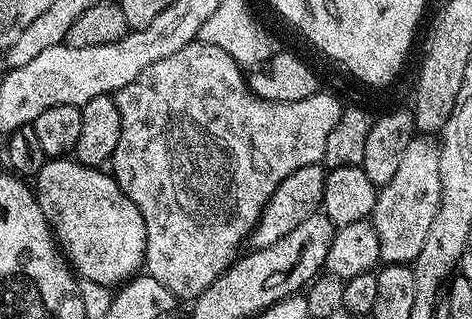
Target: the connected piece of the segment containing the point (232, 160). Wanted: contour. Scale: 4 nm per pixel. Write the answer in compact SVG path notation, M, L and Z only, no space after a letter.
M196 41L188 44L181 51L167 57L166 60L147 68L144 75L127 88L129 95L129 115L127 119L127 147L129 143L129 167L133 170L133 175L153 194L153 203L157 206L157 227L155 223L155 234L149 240L149 252L147 255L147 271L163 285L171 289L173 295L178 300L196 300L208 289L212 283L216 282L221 275L225 274L239 258L242 250L241 242L248 240L254 234L255 228L260 224L265 208L269 206L269 200L277 194L278 187L295 169L303 169L303 165L321 163L324 155L329 151L329 138L333 130L341 121L343 103L340 103L333 95L318 93L307 97L303 101L287 101L286 103L276 103L270 99L263 99L259 95L254 95L247 82L246 72L242 65L236 62L232 56L228 55L219 45L206 41Z

